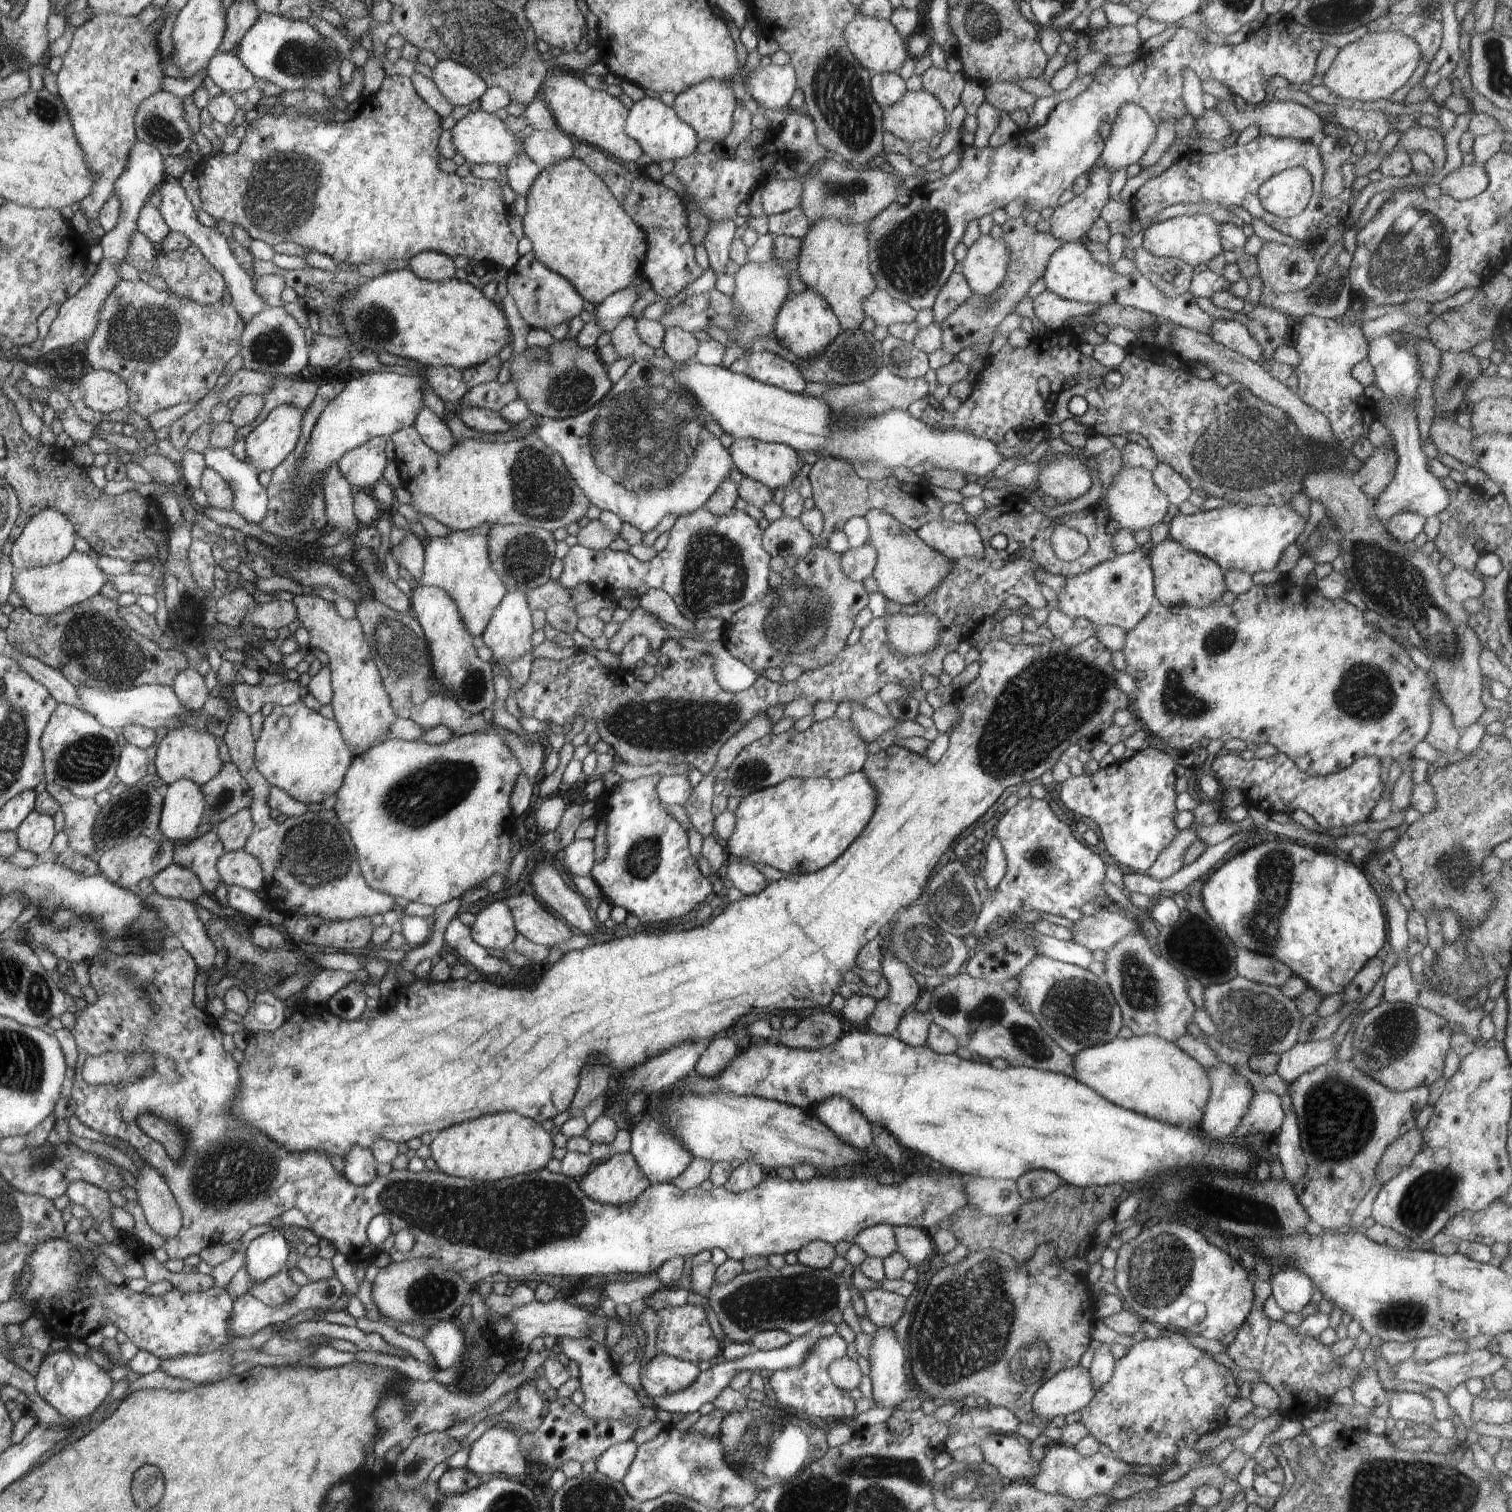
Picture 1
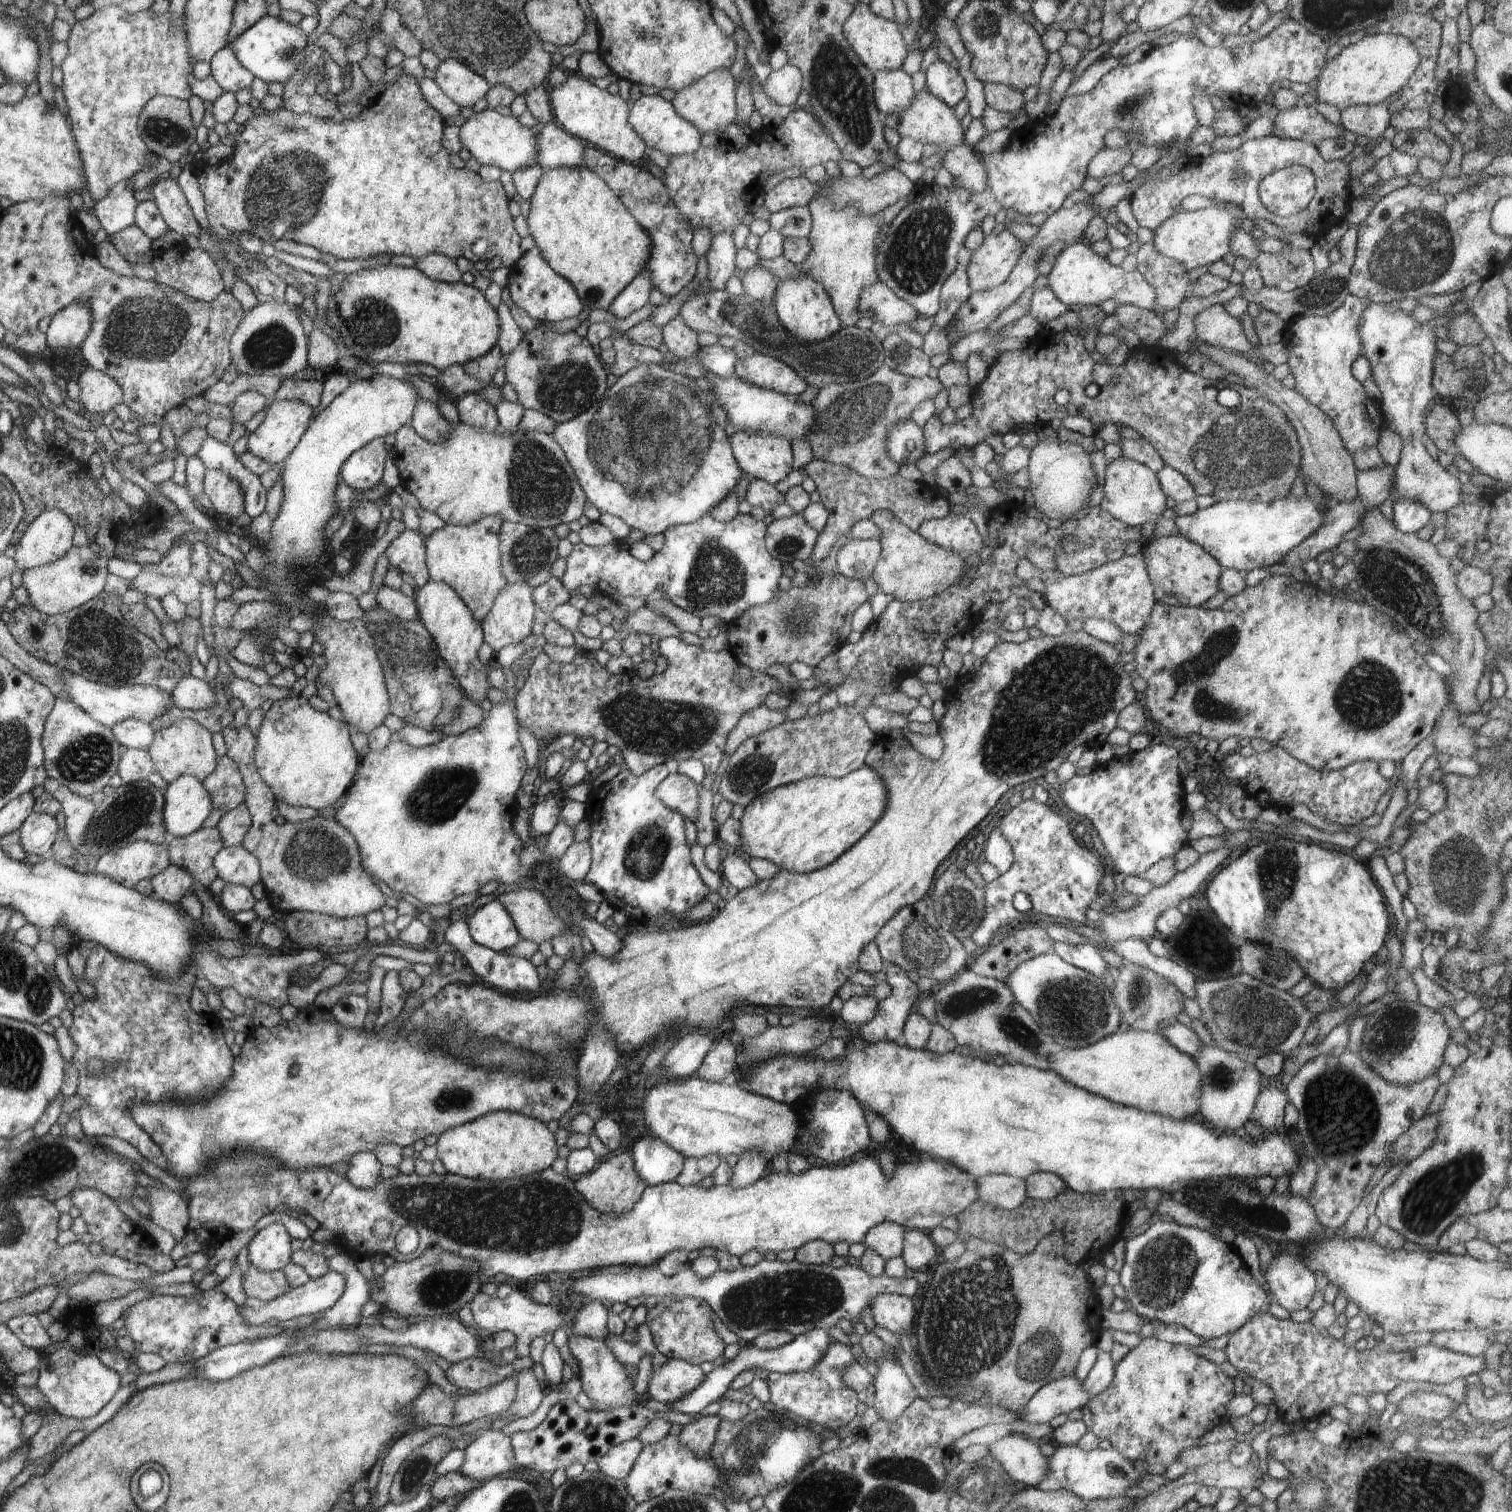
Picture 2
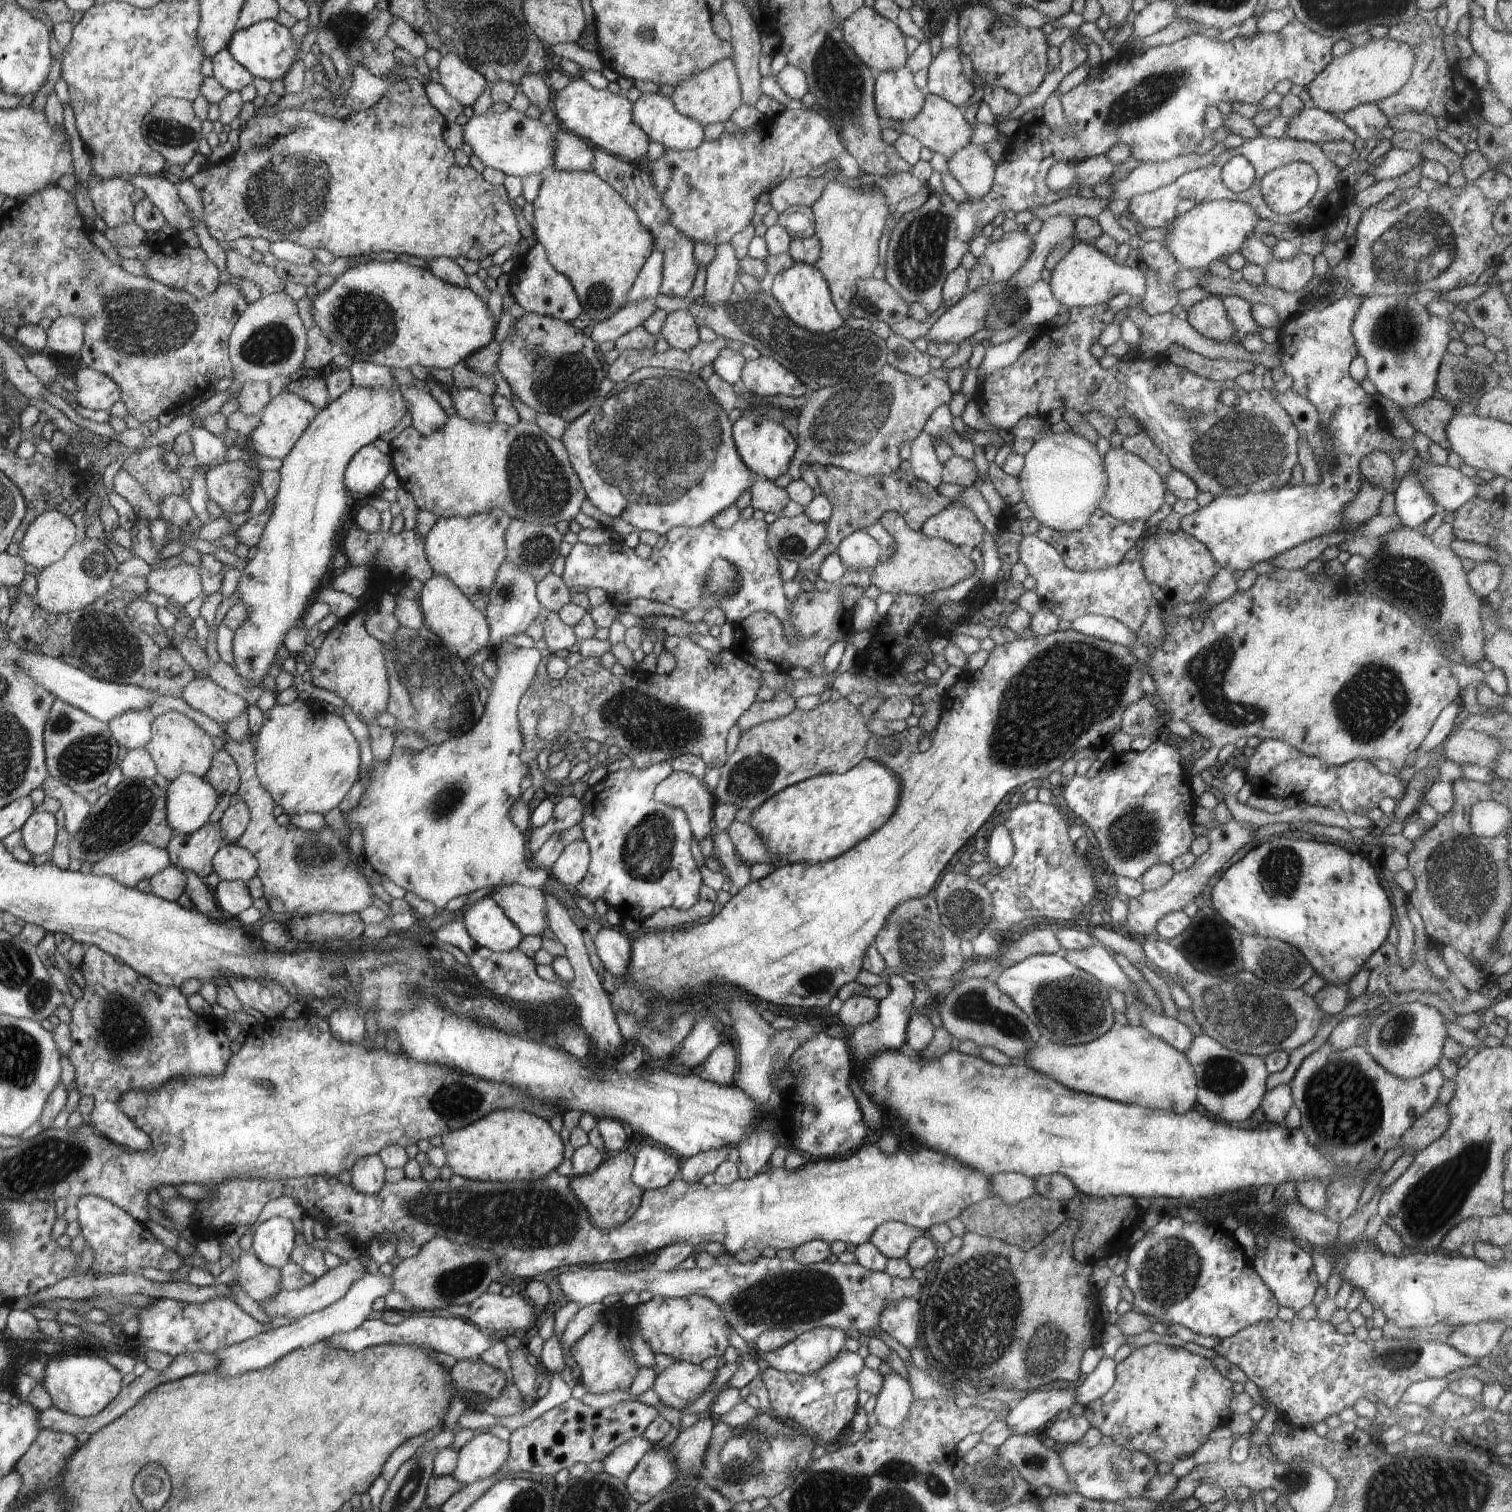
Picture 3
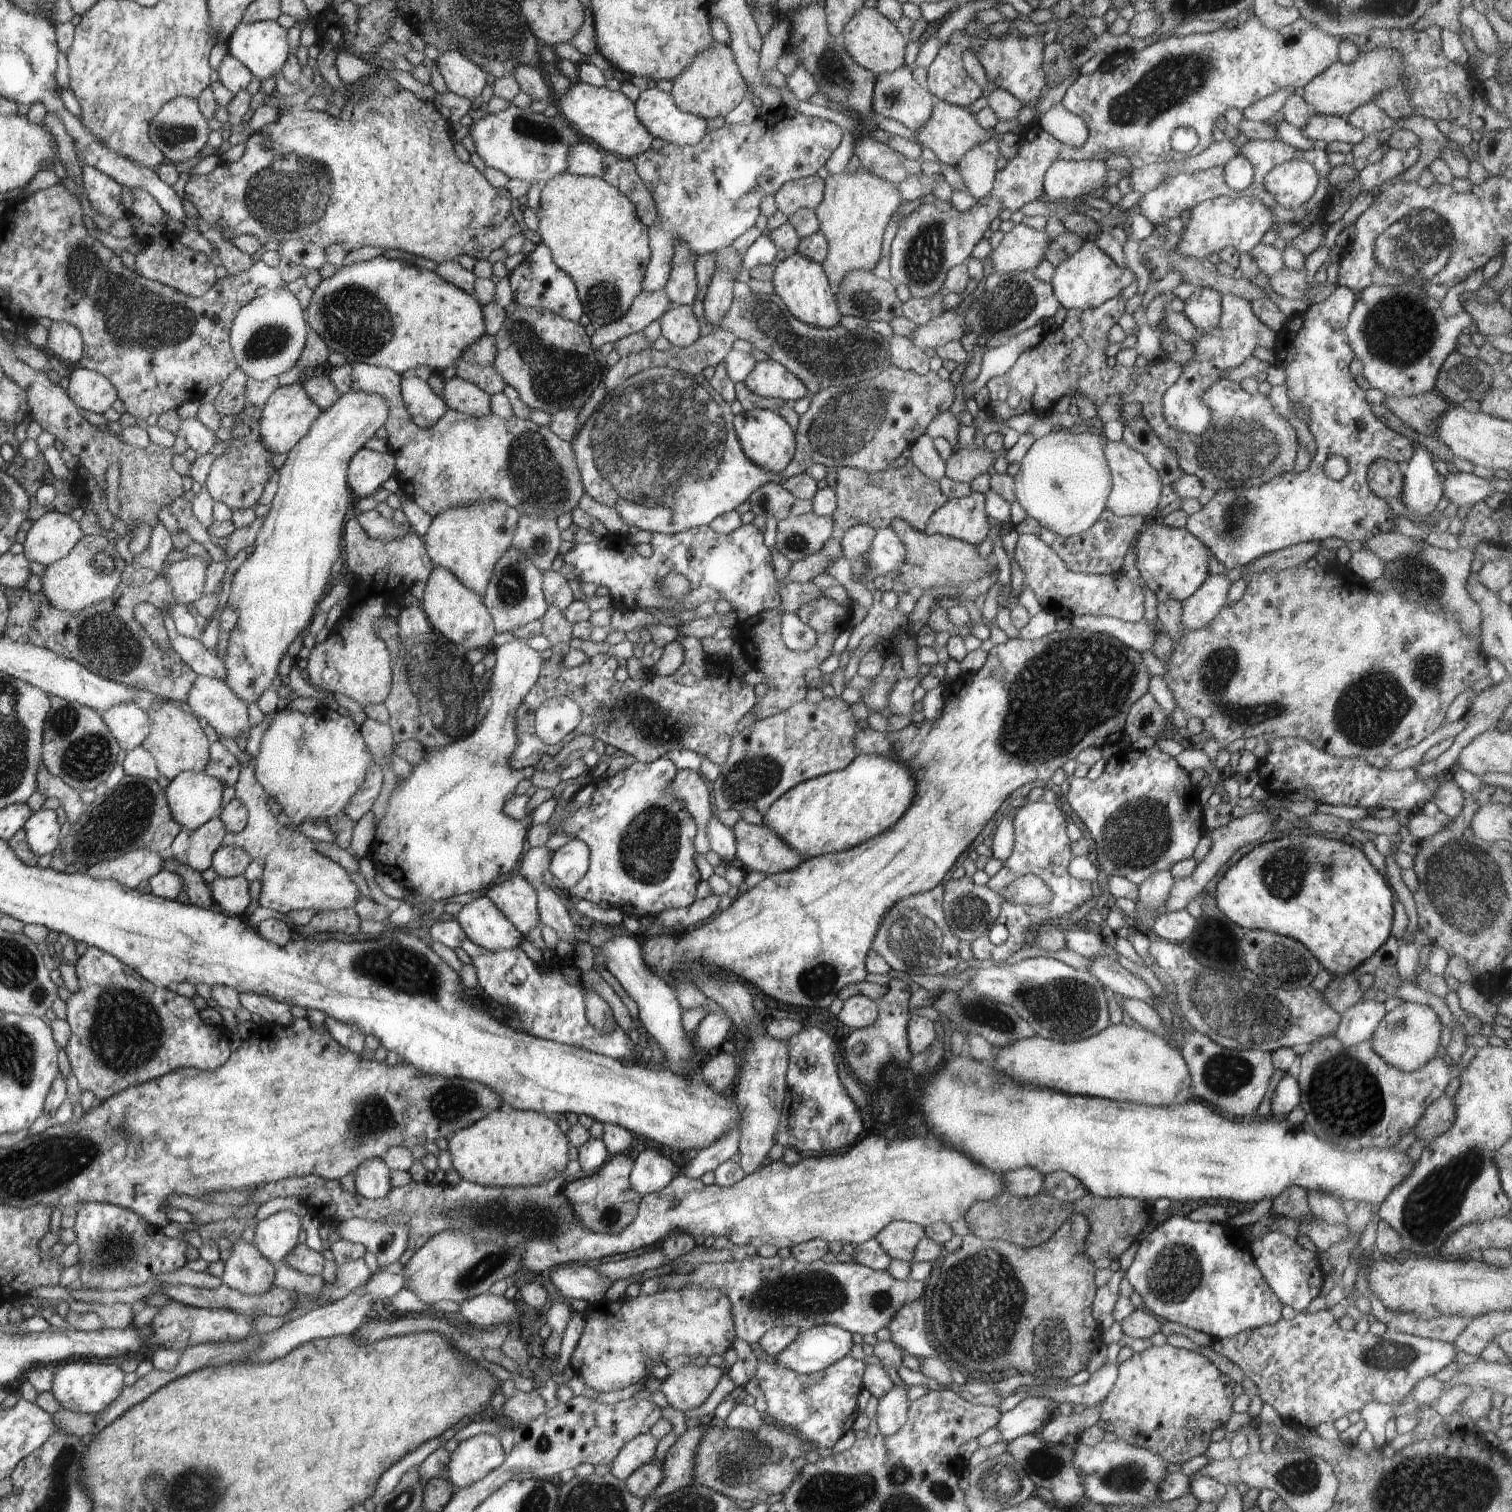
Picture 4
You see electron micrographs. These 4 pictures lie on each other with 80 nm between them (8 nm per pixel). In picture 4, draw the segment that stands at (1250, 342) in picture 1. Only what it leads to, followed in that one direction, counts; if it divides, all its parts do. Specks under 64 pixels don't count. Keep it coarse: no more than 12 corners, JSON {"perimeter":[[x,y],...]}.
{"perimeter":[[1196,287],[1183,313],[1199,331],[1213,331],[1221,296]]}

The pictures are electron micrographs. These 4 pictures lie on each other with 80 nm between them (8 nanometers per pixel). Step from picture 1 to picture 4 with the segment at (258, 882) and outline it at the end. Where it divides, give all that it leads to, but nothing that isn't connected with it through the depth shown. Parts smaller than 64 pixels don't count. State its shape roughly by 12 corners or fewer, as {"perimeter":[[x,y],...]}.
{"perimeter":[[222,844],[211,858],[218,877],[243,875],[252,861],[242,848]]}

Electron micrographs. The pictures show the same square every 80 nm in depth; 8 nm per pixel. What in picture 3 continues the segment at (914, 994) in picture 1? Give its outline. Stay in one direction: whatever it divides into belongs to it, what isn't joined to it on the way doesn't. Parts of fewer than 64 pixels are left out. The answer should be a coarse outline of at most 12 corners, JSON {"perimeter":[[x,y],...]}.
{"perimeter":[[900,974],[878,1016],[855,1027],[848,1043],[855,1064],[887,1050],[905,1050],[917,989]]}

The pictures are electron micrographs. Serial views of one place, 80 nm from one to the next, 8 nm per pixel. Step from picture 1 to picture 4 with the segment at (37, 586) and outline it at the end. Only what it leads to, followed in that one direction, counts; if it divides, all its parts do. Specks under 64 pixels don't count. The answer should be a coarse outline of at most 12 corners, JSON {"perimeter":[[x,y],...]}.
{"perimeter":[[86,535],[45,568],[41,592],[59,611],[112,596],[126,561]]}

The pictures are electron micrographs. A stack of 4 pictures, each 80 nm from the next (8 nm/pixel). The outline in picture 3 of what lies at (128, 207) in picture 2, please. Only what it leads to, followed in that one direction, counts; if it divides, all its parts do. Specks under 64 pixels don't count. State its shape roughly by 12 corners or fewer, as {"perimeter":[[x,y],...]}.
{"perimeter":[[128,179],[100,181],[87,190],[107,228],[134,222]]}

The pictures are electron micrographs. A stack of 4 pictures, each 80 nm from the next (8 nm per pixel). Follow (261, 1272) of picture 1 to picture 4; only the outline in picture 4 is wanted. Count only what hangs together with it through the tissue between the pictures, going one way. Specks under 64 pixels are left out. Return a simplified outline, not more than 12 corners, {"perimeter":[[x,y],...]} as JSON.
{"perimeter":[[280,1211],[255,1227],[254,1246],[271,1263],[298,1244],[301,1220]]}

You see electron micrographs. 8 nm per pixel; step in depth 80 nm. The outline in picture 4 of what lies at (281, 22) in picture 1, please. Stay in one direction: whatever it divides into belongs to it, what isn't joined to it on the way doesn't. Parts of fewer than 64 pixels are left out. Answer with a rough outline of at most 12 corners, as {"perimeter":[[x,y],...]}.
{"perimeter":[[277,21],[241,22],[229,54],[261,81],[278,77],[288,36]]}

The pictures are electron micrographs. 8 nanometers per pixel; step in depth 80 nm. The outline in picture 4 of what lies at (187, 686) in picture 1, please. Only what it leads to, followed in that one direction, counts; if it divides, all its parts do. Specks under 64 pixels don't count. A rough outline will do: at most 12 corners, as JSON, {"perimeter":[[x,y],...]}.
{"perimeter":[[197,675],[185,701],[219,736],[241,744],[247,702],[226,681]]}

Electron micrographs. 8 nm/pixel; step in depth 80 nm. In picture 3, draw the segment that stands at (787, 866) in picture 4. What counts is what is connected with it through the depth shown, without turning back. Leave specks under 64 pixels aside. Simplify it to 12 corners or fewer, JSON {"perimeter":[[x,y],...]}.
{"perimeter":[[732,821],[725,830],[737,856],[748,865],[779,859],[749,822]]}

